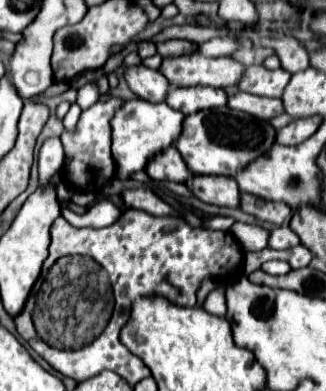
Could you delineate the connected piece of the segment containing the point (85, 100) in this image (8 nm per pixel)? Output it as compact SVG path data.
M86 84L86 86L82 86L80 90L78 90L78 106L80 108L90 108L92 104L96 104L98 102L98 88L96 88L96 84Z

